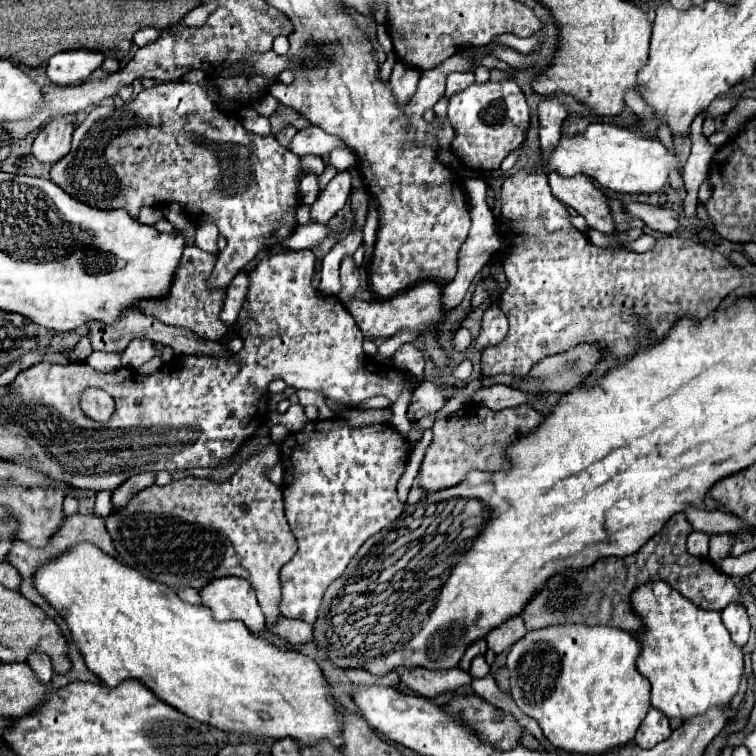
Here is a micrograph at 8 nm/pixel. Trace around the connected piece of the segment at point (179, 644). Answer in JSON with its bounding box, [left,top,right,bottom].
[35,542,345,748]

